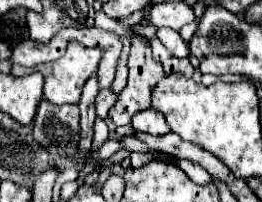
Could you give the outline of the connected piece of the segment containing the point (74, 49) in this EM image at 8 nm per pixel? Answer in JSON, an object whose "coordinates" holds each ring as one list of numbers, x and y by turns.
{"coordinates":[[69,41,67,53,59,61,35,67,33,71,45,77,45,99,53,105,77,103,85,81,99,67,101,55,101,49,89,49,77,41]]}

